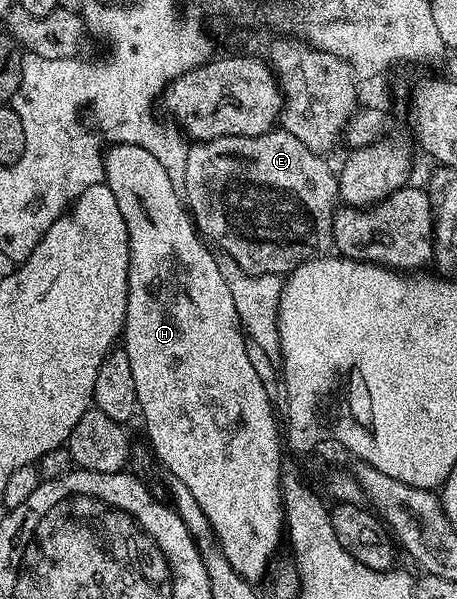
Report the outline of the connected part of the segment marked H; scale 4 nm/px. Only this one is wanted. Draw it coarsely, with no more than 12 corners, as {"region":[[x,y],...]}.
{"region":[[105,150],[121,344],[157,464],[246,581],[284,541],[280,421],[152,151]]}

